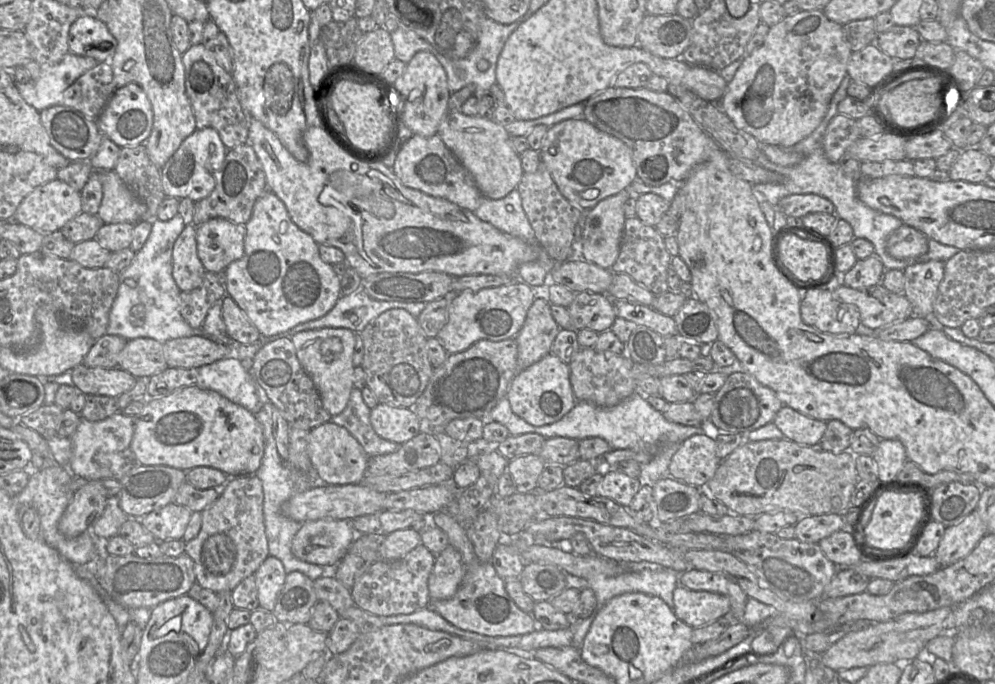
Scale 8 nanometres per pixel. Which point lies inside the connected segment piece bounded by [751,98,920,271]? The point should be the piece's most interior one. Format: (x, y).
(816, 174)

